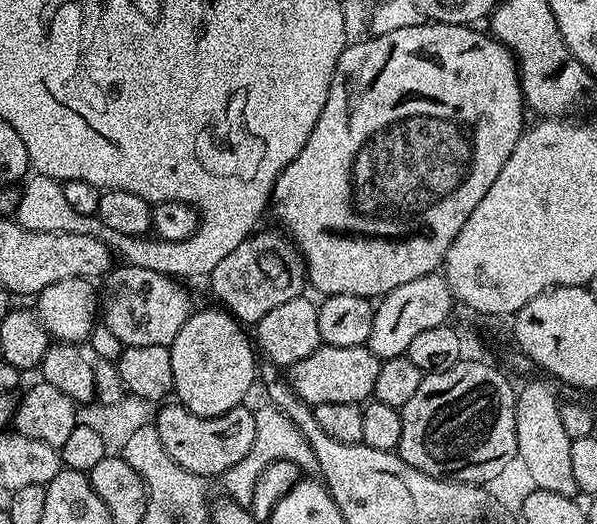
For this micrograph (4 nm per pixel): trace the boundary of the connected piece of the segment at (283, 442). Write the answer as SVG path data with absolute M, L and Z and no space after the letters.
M263 406L255 408L254 411L256 432L254 433L254 445L250 445L250 453L246 453L246 457L242 457L242 461L238 461L238 465L234 465L222 477L222 483L224 483L225 489L232 494L229 496L231 502L234 503L245 505L250 503L251 498L254 497L254 489L259 478L272 462L288 461L299 465L305 465L305 463L312 465L316 462L314 449L310 447L306 437L298 429L298 425L294 425L294 421L290 421L290 417L279 411L277 407Z

